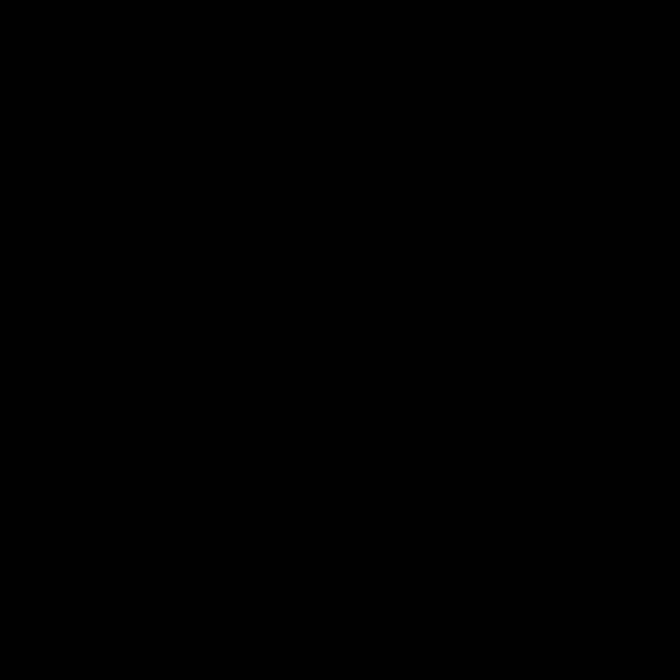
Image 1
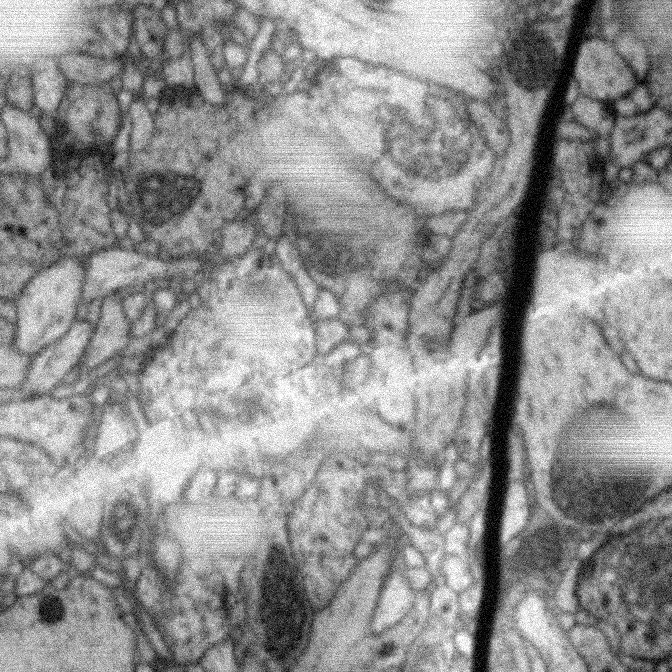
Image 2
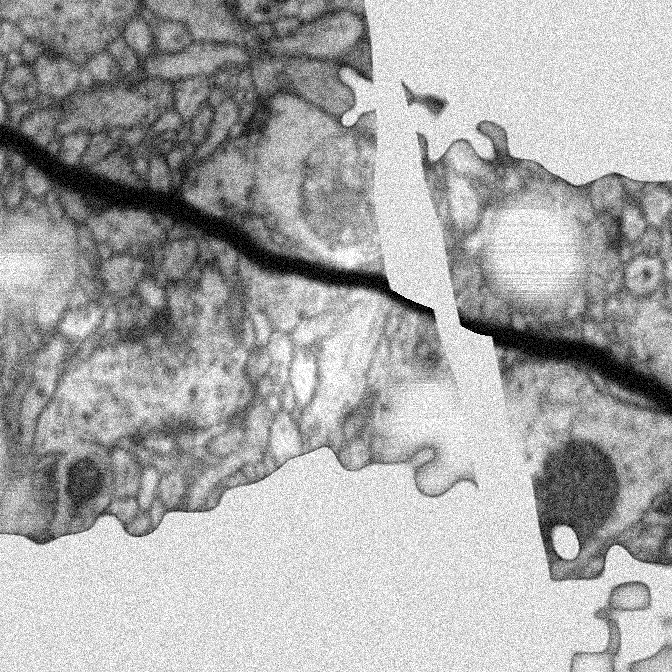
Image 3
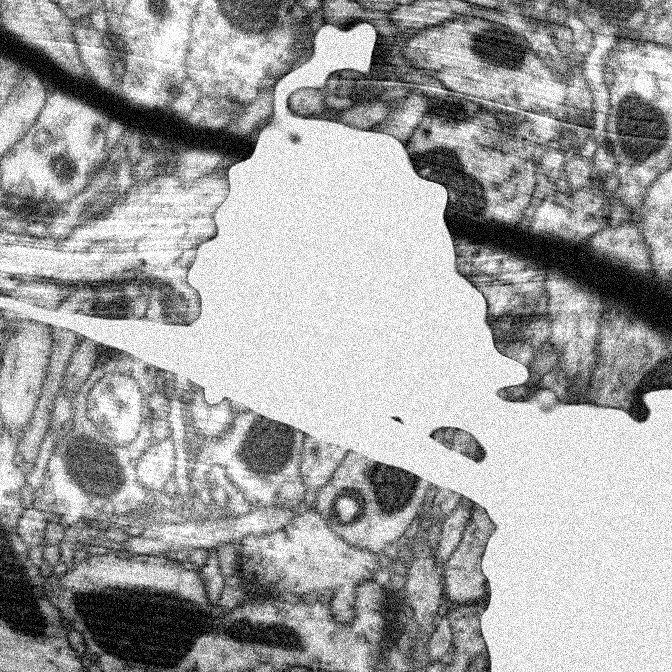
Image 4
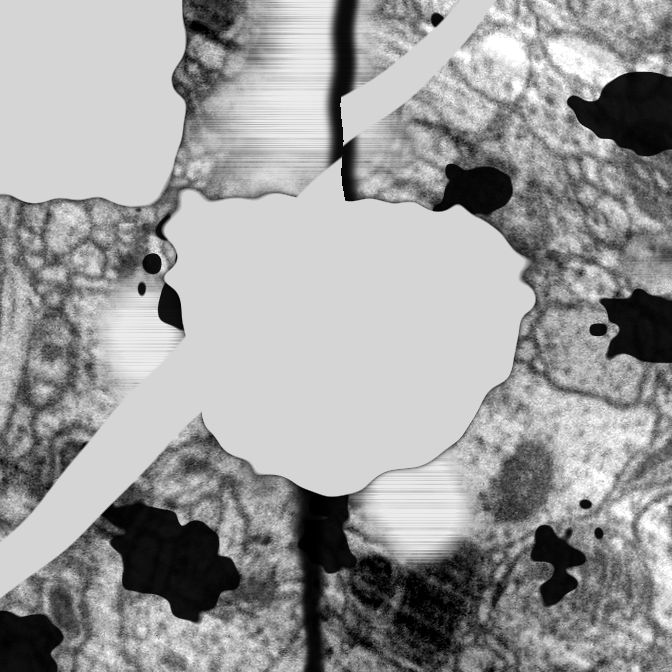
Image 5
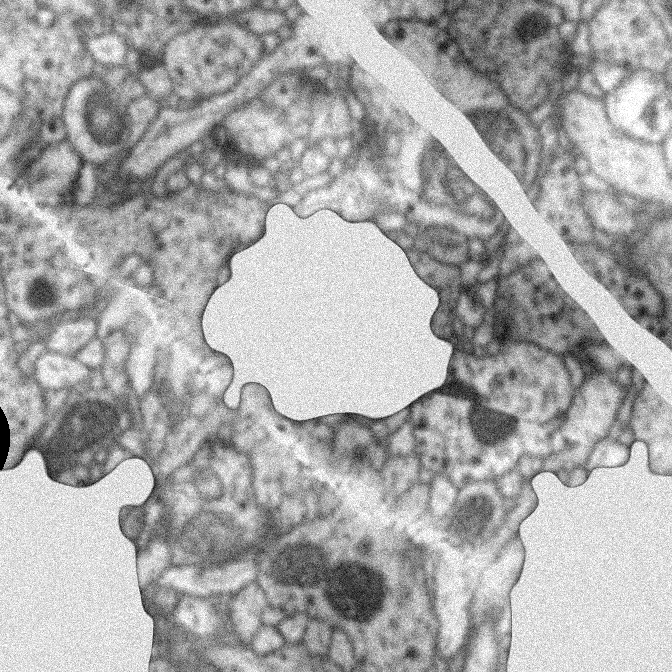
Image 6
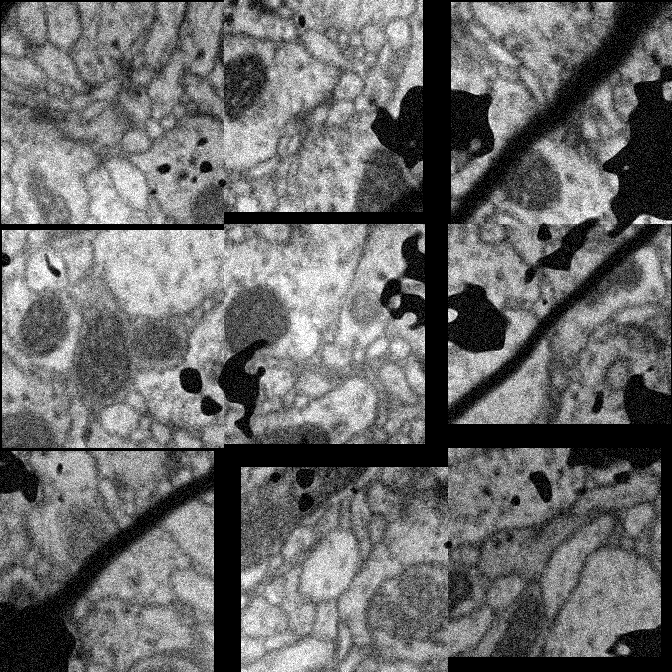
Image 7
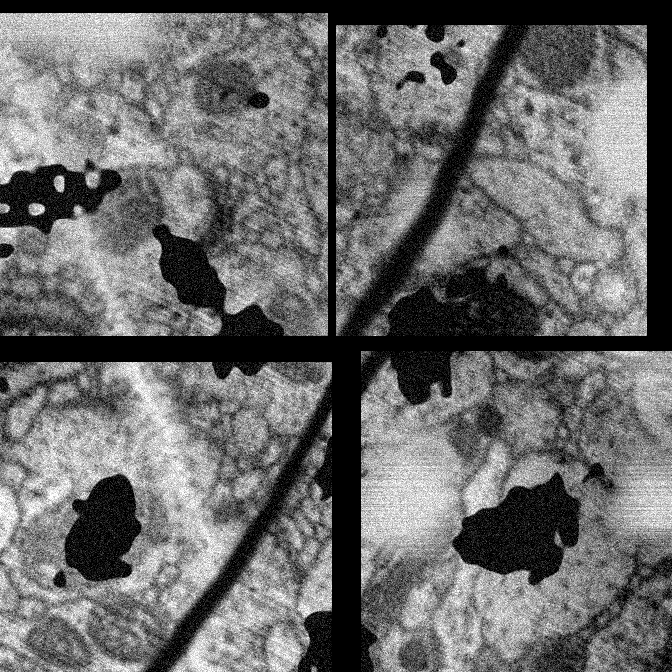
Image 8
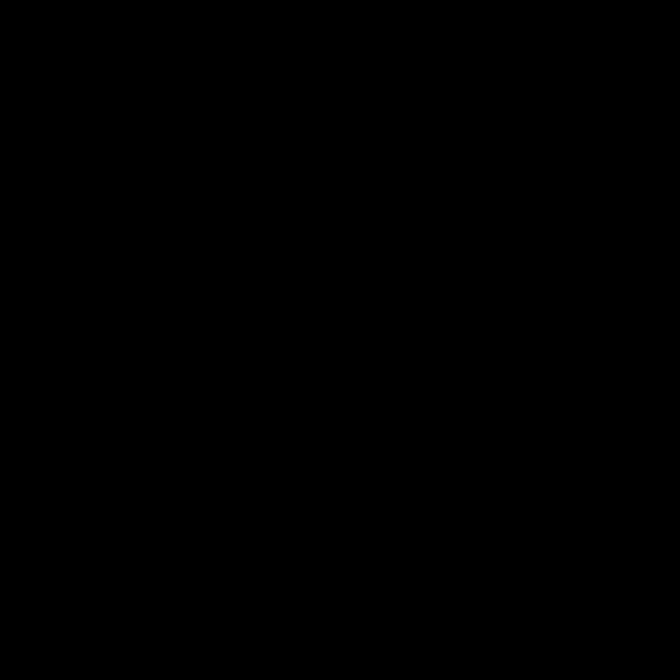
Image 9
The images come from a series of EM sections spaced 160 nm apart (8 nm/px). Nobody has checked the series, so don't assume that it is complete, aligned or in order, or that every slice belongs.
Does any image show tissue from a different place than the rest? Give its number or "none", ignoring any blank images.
4

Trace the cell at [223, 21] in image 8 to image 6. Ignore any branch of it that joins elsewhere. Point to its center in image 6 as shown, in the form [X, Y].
[207, 61]

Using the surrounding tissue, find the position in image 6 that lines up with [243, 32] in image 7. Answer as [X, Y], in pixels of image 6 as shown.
[187, 183]

